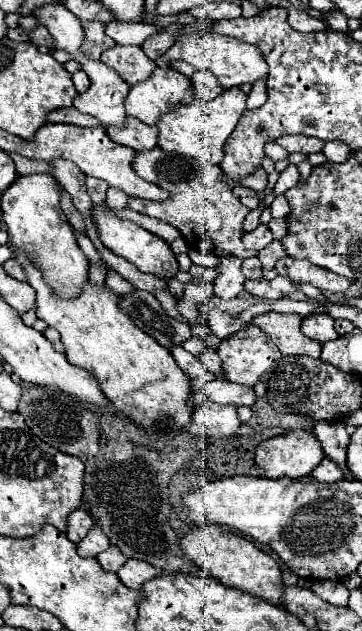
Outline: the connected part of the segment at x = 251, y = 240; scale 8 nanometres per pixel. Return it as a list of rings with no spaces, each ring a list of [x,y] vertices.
[[[261,224],[259,228],[255,228],[243,236],[243,244],[249,250],[263,250],[271,242],[273,242],[273,234],[267,224]]]

